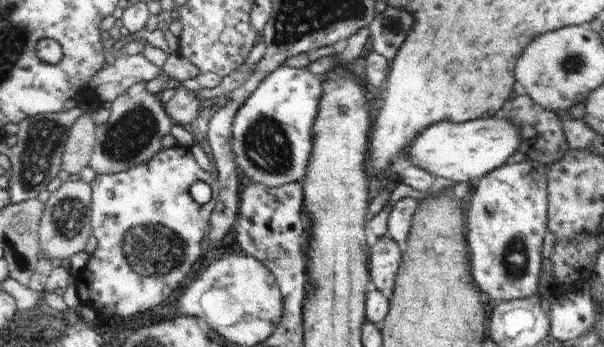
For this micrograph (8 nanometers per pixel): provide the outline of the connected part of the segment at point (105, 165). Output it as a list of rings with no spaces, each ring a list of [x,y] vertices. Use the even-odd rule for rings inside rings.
[[[135,83],[124,96],[117,97],[107,123],[96,127],[96,145],[89,163],[96,175],[125,172],[150,161],[162,149],[162,137],[174,127],[160,97],[152,95],[146,83]]]

